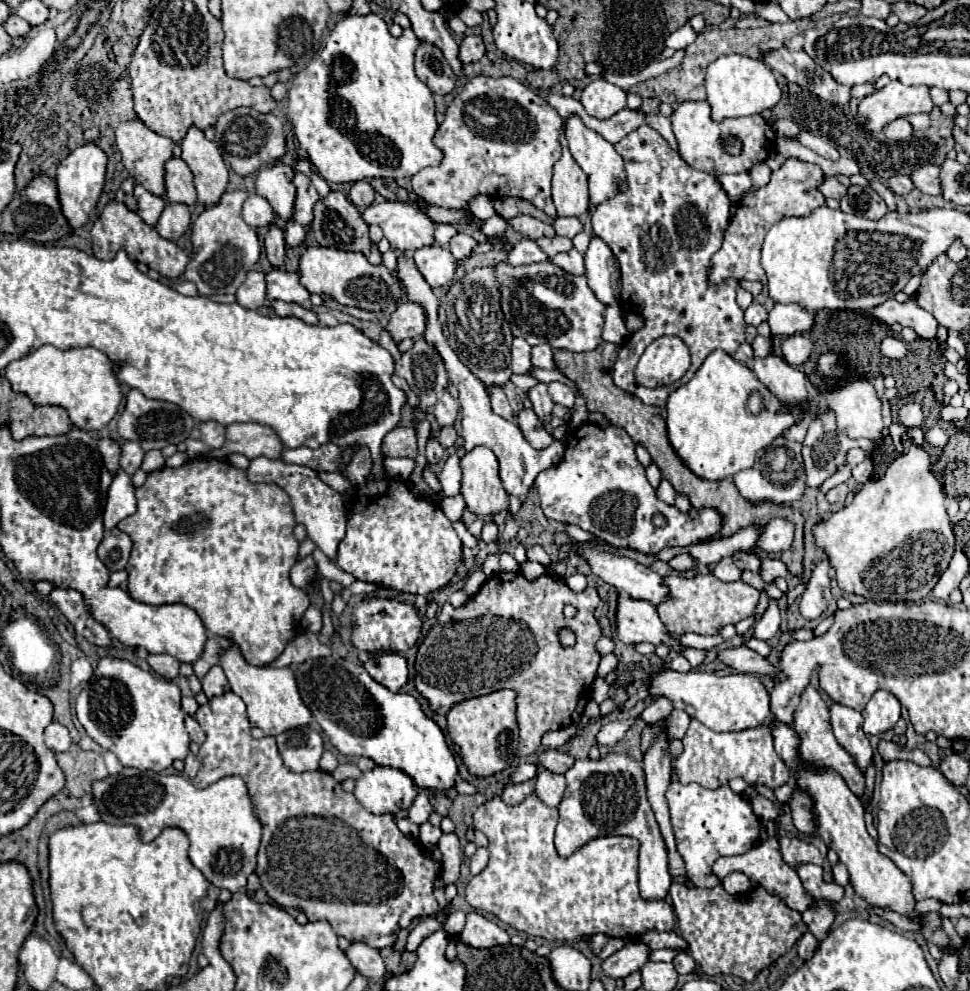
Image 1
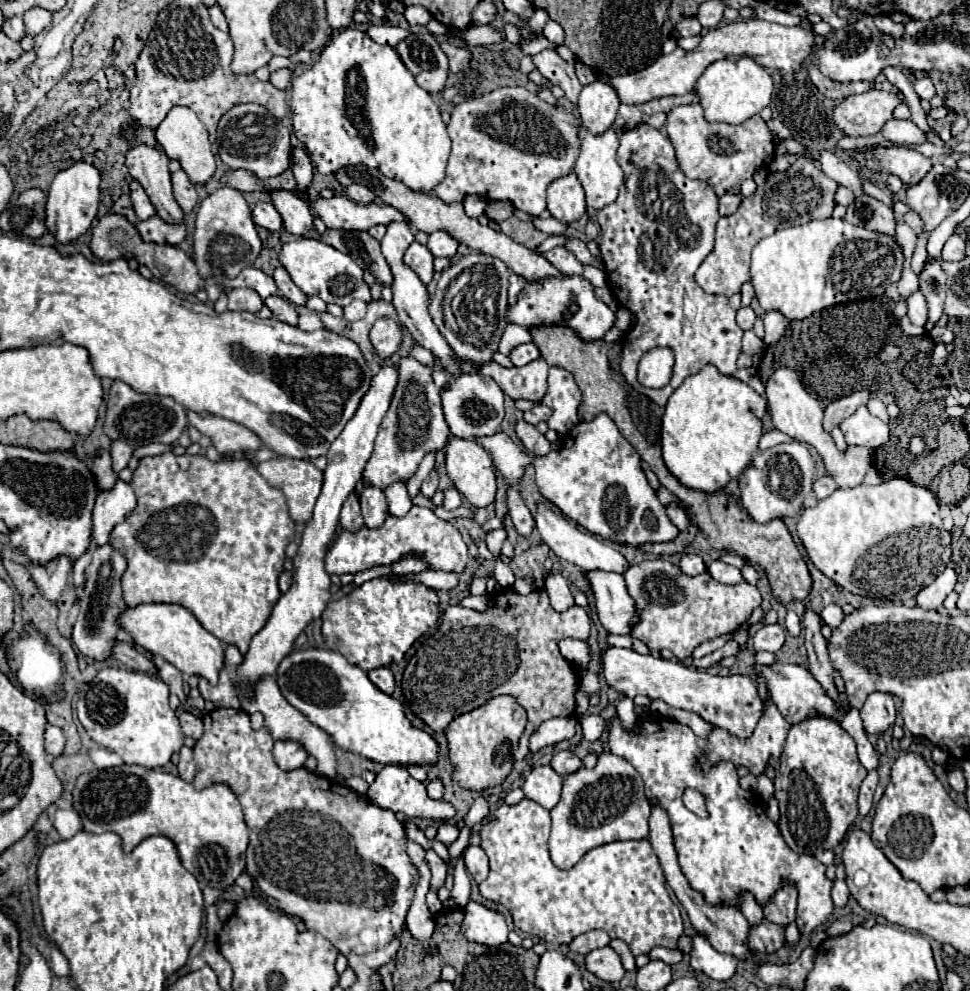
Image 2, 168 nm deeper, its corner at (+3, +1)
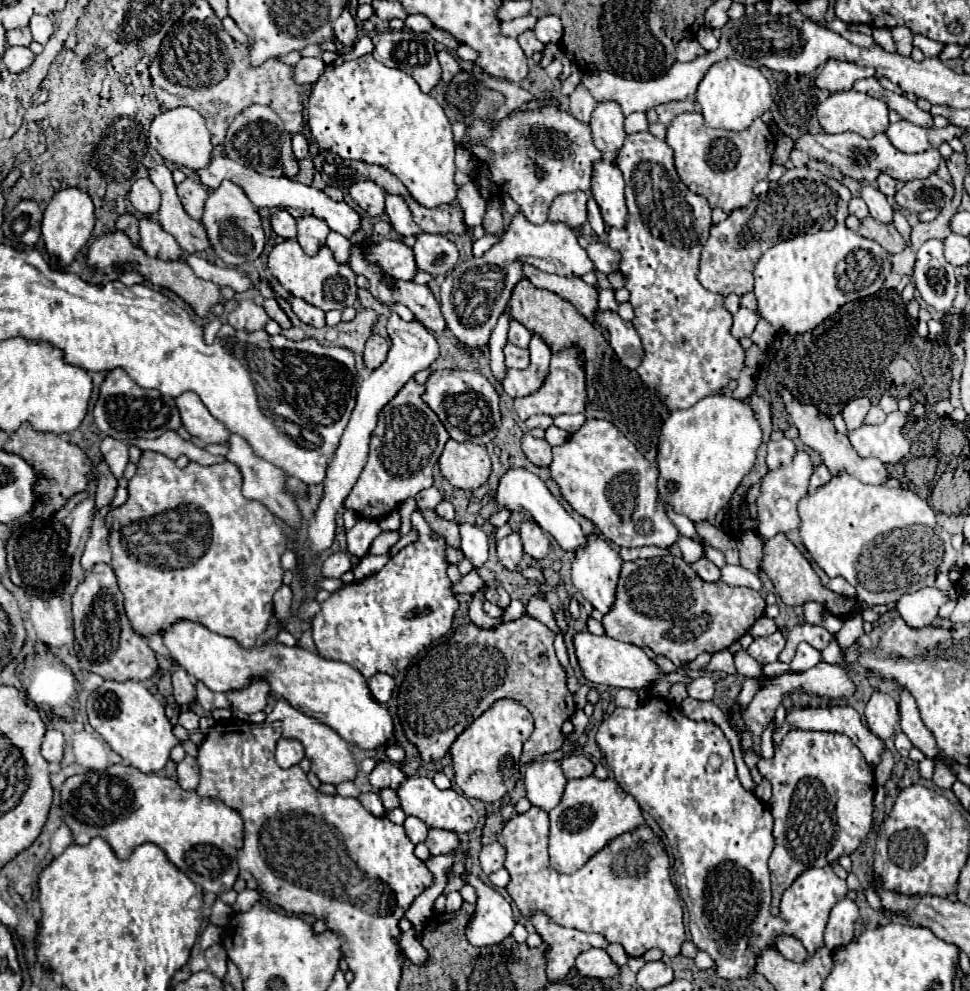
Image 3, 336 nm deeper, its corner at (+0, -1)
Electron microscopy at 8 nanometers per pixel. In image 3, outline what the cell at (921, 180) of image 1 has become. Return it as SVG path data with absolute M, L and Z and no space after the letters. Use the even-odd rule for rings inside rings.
M842 132L842 134L802 134L798 136L794 148L806 152L810 158L824 162L832 168L836 168L842 176L848 176L858 182L872 182L878 174L888 174L894 180L916 180L916 178L928 178L938 170L940 164L940 152L936 148L924 150L916 154L904 154L892 146L886 134L876 134L874 138L862 138L856 132Z

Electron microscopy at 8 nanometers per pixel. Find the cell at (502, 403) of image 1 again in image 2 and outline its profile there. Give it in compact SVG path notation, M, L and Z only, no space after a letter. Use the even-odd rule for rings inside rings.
M463 374L457 380L451 380L449 388L443 390L441 400L451 434L459 438L477 438L483 434L493 434L501 426L505 414L503 390L497 386L493 378L481 374Z

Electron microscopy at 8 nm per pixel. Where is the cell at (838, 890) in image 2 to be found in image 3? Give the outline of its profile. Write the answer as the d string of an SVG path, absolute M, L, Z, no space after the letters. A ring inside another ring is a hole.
M844 898L830 912L830 922L824 932L824 942L828 950L838 950L848 946L854 940L854 924L858 920L858 906Z

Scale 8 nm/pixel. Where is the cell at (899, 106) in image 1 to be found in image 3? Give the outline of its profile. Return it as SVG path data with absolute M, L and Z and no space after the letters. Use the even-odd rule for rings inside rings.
M856 90L830 94L824 102L820 102L816 106L816 114L818 114L818 122L826 134L842 134L842 132L850 130L850 132L858 132L864 138L872 138L874 134L884 132L888 128L888 106L878 98L872 98L872 96L868 96L864 92L856 92Z

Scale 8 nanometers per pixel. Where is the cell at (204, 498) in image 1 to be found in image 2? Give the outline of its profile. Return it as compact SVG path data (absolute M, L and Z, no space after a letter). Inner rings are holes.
M165 452L161 456L151 456L151 458L141 458L137 470L133 472L131 486L133 486L135 496L137 496L137 508L125 522L121 522L113 528L111 538L109 538L109 542L127 558L127 570L121 578L123 598L125 598L127 606L137 606L137 604L143 604L143 602L175 602L175 604L181 604L189 612L195 614L195 618L201 622L201 626L207 632L211 632L213 636L217 636L225 644L237 646L241 654L247 654L251 638L257 634L257 630L261 630L261 626L265 626L265 622L271 614L271 608L275 606L277 598L281 596L277 580L279 580L279 574L283 572L285 548L295 536L295 522L289 516L287 500L285 500L283 492L279 488L273 488L269 482L265 482L265 478L261 478L261 474L255 470L255 466L247 460L237 460L235 458L231 462L225 462L225 460L211 462L203 454L175 456L173 452Z

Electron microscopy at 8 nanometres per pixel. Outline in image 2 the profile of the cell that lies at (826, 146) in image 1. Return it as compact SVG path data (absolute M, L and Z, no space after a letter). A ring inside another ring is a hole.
M819 150L819 162L821 162L821 170L829 178L833 178L839 186L853 190L855 196L863 194L859 174L843 158L839 158L833 150Z

